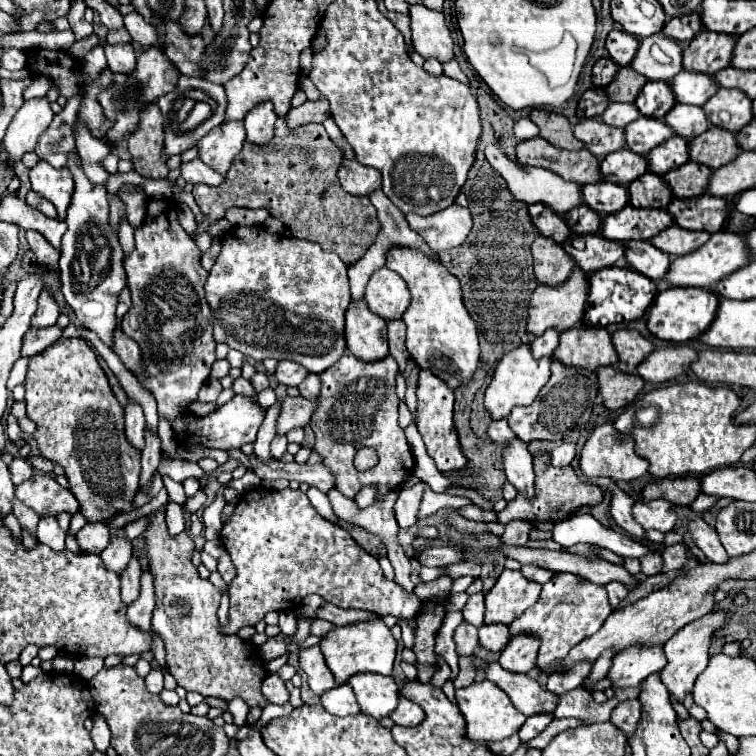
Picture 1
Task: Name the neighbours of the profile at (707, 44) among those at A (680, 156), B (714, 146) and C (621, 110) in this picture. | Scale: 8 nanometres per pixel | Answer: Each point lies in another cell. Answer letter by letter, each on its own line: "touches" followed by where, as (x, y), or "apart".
A: apart
B: apart
C: apart

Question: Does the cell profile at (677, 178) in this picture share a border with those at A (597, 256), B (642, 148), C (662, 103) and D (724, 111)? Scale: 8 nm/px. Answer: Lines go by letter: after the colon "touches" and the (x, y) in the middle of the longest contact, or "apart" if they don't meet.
A: apart
B: apart
C: apart
D: apart

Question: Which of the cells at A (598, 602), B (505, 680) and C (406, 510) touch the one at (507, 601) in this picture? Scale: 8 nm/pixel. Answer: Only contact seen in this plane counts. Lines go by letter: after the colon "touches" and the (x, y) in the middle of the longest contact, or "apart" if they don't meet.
A: touches (528, 607)
B: apart
C: apart

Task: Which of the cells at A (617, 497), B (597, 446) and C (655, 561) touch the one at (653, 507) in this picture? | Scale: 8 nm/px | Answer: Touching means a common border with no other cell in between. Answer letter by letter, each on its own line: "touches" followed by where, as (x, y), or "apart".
A: touches (634, 517)
B: apart
C: apart

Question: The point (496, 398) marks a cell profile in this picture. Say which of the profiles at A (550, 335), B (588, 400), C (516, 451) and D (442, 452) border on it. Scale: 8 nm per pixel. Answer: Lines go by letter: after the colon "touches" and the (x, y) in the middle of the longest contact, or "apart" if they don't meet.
A: touches (532, 355)
B: touches (538, 391)
C: apart
D: apart

